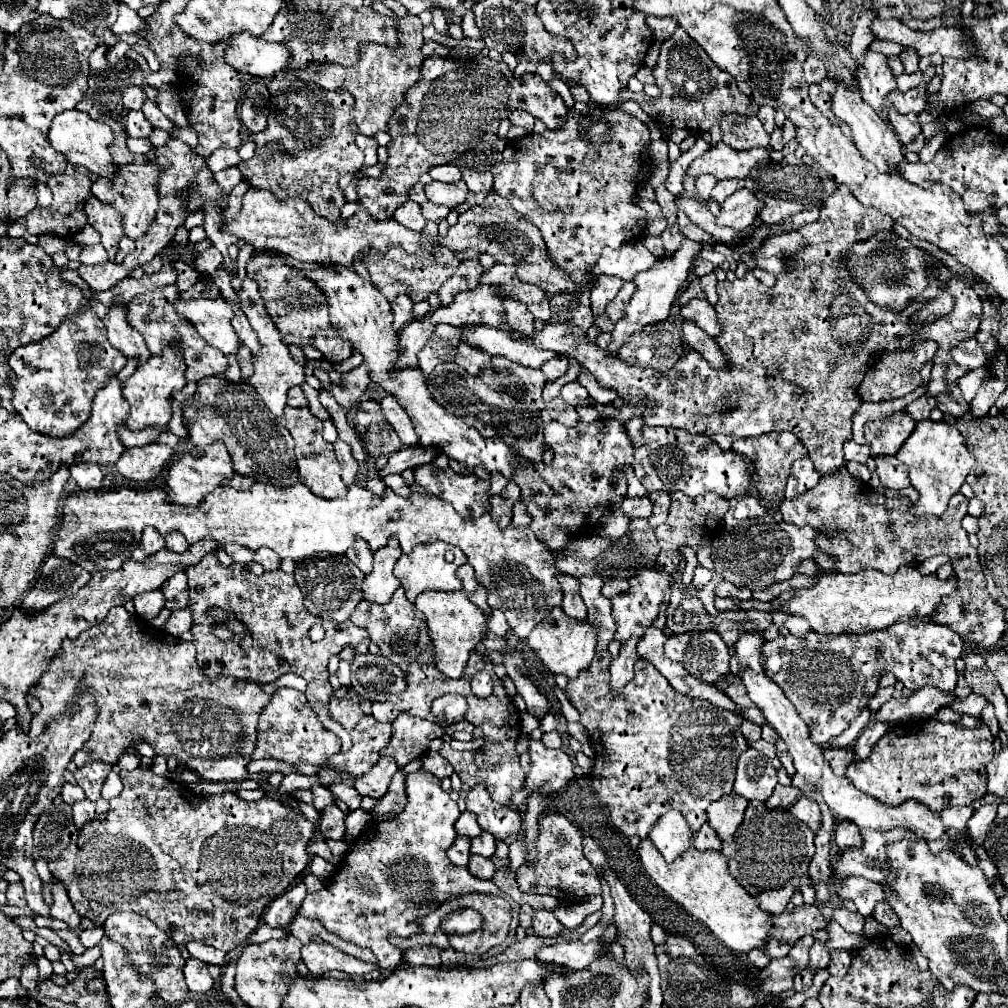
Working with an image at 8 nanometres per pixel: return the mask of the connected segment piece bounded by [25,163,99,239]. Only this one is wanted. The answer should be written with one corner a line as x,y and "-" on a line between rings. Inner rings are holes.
67,163
67,169
59,175
51,175
47,179
47,185
53,193
53,201
49,207
35,207
27,217
25,217
25,225
27,225
27,233
31,235
55,235
55,237
63,237
63,239
73,239
75,233
79,229
83,229
83,225
87,223
87,215
85,215
85,203
89,199
89,191
91,191
91,183
97,181
97,175
91,175
91,171
87,171
85,167
75,167
73,163

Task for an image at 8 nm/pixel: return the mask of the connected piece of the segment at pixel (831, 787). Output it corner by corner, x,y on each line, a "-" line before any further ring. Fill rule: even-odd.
741,633
739,641
735,645
737,659
739,659
739,677
745,683
751,701
765,713
767,721
781,735
781,739
789,745
789,755
793,757
795,769
797,769
795,777
793,777
793,787
797,787
803,793
805,791
821,791
823,801
829,805
829,809
841,821
851,821
851,823
859,825
861,829
881,829
881,831
885,831
885,829
893,829
893,827
903,827
907,831
913,831
915,837
931,839
931,841
941,839
943,835
949,835
949,849
957,851
965,859
965,863
983,869
987,879
993,883
997,897
1001,899
1005,895
1005,887
1003,887
1003,881
1001,881
1001,875
999,875
997,867
991,863
991,859
985,853
983,847
973,847
971,841
969,841
967,821
973,815
973,809
971,807
947,807
939,813
933,813
923,803
919,803
915,799
907,799
905,803
899,803
897,807
889,807
889,805
873,799
871,795
865,795
863,791
859,791
849,779
837,777
831,771
827,759
823,757
823,747
811,741
809,727
797,715
795,707
791,707
791,701
783,695
783,691
779,691
779,687
775,687
775,683
771,683
771,679
767,679
767,675
763,675
763,665
759,663
759,647
761,645
763,645
761,635

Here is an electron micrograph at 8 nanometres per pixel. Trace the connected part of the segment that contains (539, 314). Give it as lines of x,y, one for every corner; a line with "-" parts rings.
547,293
545,294
544,300
539,305
530,304
528,310
531,311
537,319
541,319
541,321
549,321
549,319
551,319
551,310

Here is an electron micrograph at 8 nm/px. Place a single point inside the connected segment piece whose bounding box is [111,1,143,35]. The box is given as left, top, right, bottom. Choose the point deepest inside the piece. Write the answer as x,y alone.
128,22

